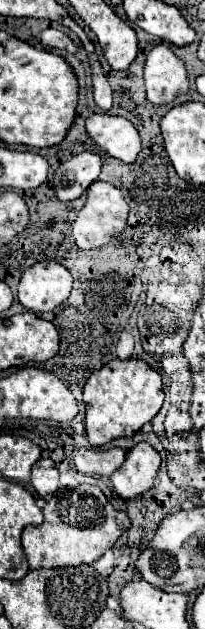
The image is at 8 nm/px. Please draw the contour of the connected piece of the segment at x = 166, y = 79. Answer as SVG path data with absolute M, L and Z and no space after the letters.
M159 44L147 54L143 80L147 100L153 104L169 104L189 92L187 70L167 44Z

